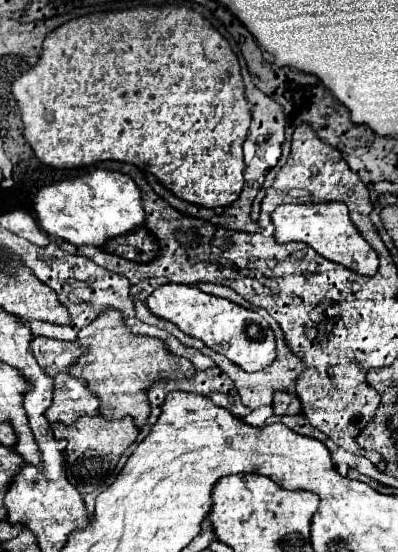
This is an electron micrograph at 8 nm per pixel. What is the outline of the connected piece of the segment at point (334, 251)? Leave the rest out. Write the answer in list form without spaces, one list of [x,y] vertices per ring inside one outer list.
[[[310,202],[310,204],[280,204],[272,212],[272,224],[276,226],[274,238],[280,244],[306,242],[324,258],[338,262],[358,274],[374,276],[378,270],[378,256],[364,236],[350,220],[348,208],[342,202]]]

